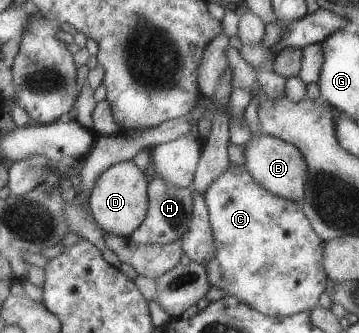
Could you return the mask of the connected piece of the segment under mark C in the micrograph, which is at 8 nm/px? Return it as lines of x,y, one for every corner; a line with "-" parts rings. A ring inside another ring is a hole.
244,165
230,168
216,178
206,190
204,200
209,210
210,228
214,236
214,256
206,262
208,280
212,286
224,290
226,296
236,296
266,316
290,316
309,312
326,290
329,276
324,268
324,241
316,234
306,218
301,203
273,195
254,180

